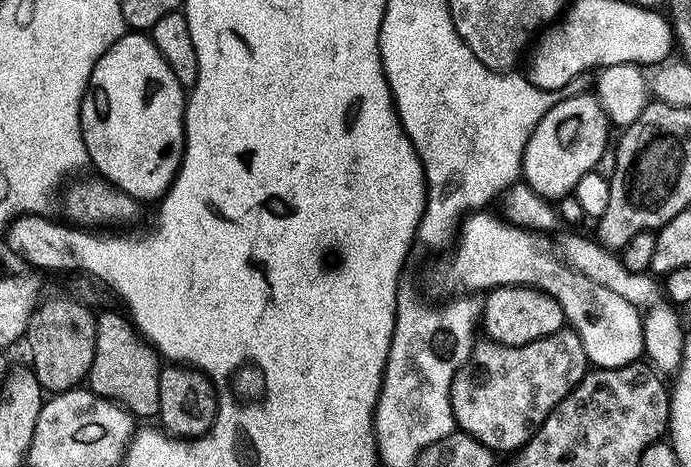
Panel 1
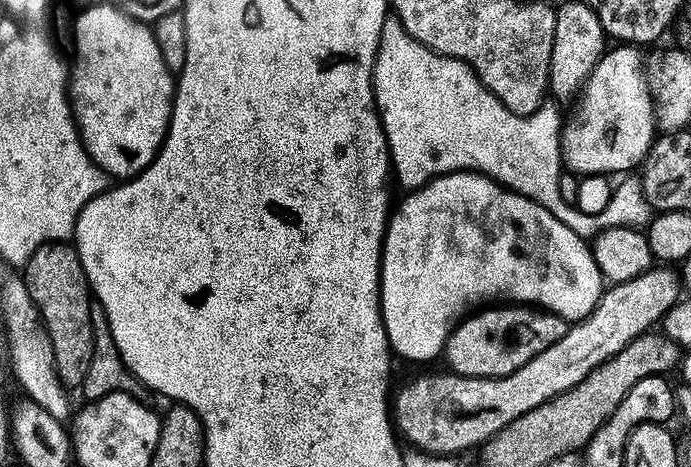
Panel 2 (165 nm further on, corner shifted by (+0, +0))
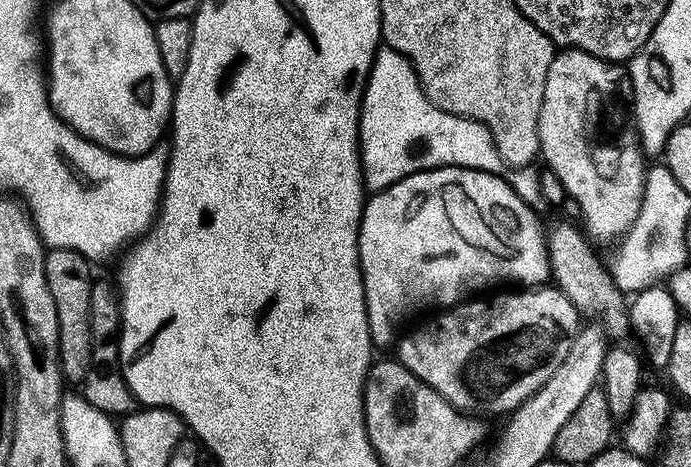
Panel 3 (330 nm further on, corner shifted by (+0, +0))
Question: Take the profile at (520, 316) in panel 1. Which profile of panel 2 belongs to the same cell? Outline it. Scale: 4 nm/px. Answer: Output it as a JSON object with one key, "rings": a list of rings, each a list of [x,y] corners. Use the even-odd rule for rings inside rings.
{"rings":[[[488,306],[465,316],[453,328],[442,356],[448,359],[447,367],[458,376],[505,376],[558,342],[565,327],[566,322],[560,316],[532,306]]]}

